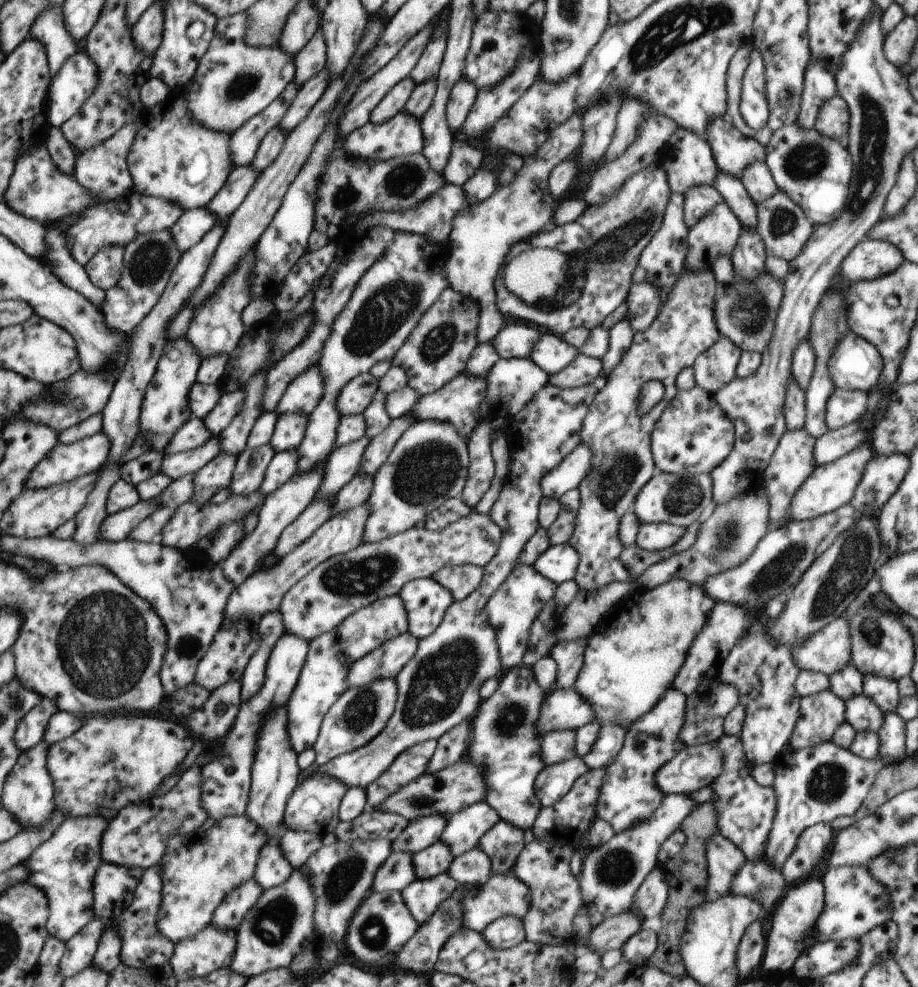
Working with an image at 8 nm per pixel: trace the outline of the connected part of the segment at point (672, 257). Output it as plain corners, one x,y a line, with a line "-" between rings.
671,192
660,230
656,232
648,246
641,252
632,275
634,283
650,283
659,289
661,306
667,300
667,296
671,294
672,288
675,287
676,281
683,272
685,266
683,262
689,249
687,239
689,228
683,219
684,201
685,198
682,193

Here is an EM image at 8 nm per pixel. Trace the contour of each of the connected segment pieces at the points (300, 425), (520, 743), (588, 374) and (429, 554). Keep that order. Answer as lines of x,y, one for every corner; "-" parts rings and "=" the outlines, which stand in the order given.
300,413
278,414
269,442
276,453
298,448
305,434
308,419
308,415
=
524,664
509,668
499,676
498,688
481,701
472,721
473,739
466,756
485,766
488,803
502,821
522,831
532,828
539,817
541,802
535,791
537,774
545,767
540,756
540,738
535,722
547,692
533,678
533,670
=
578,355
570,365
549,377
549,383
560,388
581,387
594,383
603,372
601,359
=
472,511
467,517
462,517
450,523
439,531
412,527
400,534
386,537
377,543
362,543
358,548
341,555
334,555
311,570
301,578
282,597
280,612
283,614
285,632
305,638
308,642
317,636
336,629
337,626
351,614
362,607
375,603
392,595
398,595
400,589
416,579
432,577
444,567
470,563
484,568
498,552
502,532
491,516

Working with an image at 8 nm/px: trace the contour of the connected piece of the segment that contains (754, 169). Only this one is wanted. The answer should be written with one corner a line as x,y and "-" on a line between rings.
765,162
754,163
744,169
740,180
756,205
764,203
778,191
777,184
774,182

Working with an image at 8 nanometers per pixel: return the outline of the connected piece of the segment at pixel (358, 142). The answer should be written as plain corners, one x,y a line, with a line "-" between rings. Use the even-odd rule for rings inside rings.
402,109
395,117
383,123
368,121
364,126
351,132
340,143
349,157
367,161
385,161
392,157
420,153
424,148
424,135
420,126
422,118
417,119

